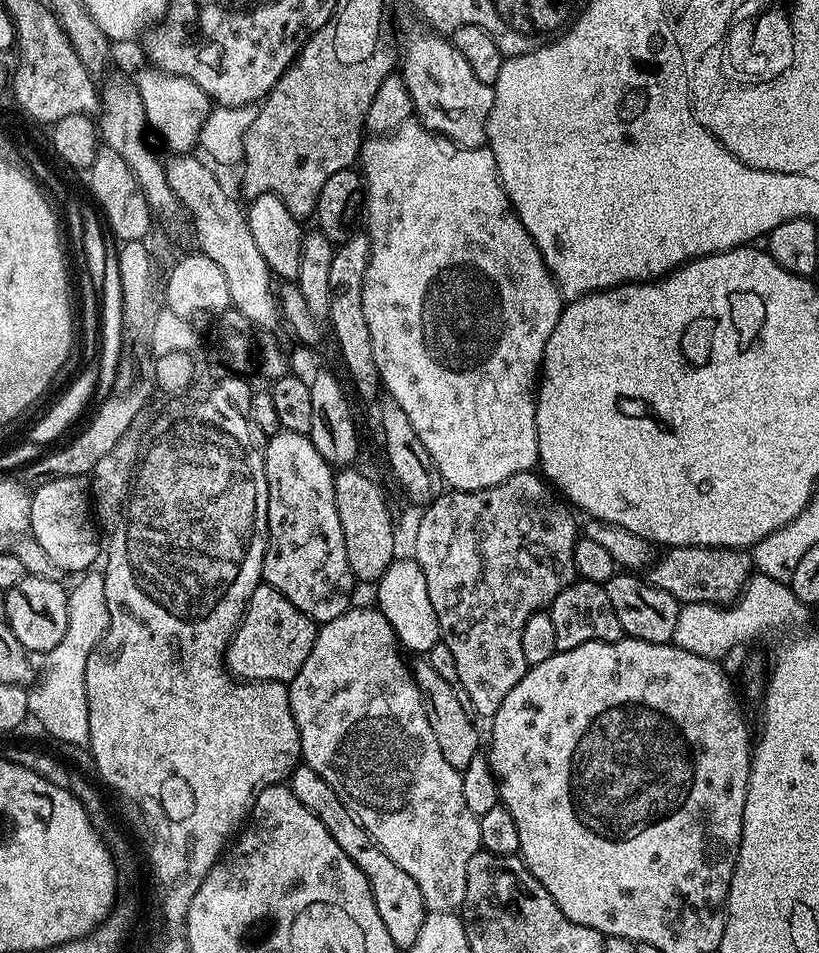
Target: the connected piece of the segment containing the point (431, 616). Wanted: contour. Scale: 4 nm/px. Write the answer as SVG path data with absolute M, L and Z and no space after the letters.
M415 558L393 560L375 588L375 603L386 622L390 622L401 649L409 648L412 652L420 652L416 654L427 654L436 644L441 643L438 618L430 602L430 590L426 590L426 574L422 574L422 566L418 566Z

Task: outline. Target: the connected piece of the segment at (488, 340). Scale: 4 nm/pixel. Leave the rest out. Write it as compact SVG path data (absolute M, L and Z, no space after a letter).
M409 122L386 136L372 136L365 139L358 157L358 164L359 167L364 167L364 184L368 187L368 196L366 192L366 208L368 204L368 229L366 229L366 235L370 246L370 258L368 259L366 274L362 282L362 314L366 314L366 326L370 326L370 346L374 350L374 362L378 366L378 374L380 375L383 391L392 396L394 402L398 402L398 406L402 406L402 410L406 410L406 414L410 417L410 426L414 426L414 431L418 433L418 438L422 438L422 446L426 446L426 450L430 450L430 458L434 458L434 466L440 471L440 479L449 489L457 492L473 492L490 486L498 486L498 482L506 482L506 478L510 478L519 472L533 471L537 467L540 458L538 454L538 430L536 429L538 377L544 363L546 342L550 338L550 334L554 334L554 326L558 326L558 318L560 313L564 311L565 301L560 295L560 288L554 282L554 278L548 273L548 267L534 242L534 238L530 238L526 226L522 226L522 222L517 218L516 212L512 208L510 198L504 192L492 149L487 146L483 148L462 148L459 144L455 144L453 140L449 140L448 137L442 136L438 132L431 132L430 129L425 128L419 122Z

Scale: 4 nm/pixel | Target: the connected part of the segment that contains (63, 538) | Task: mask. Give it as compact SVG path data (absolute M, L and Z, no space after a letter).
M63 476L57 480L46 480L40 489L32 492L30 506L30 536L36 540L46 555L64 574L84 574L93 567L96 555L101 555L100 536L96 533L97 521L90 507L90 496L81 477Z

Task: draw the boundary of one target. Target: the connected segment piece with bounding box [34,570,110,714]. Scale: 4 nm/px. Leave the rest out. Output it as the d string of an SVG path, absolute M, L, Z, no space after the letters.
M92 570L81 575L73 588L67 589L68 617L66 618L66 634L62 634L62 642L54 646L54 650L43 653L44 669L39 669L40 693L34 696L40 704L56 704L62 711L74 714L88 703L86 698L86 662L90 654L101 647L108 635L110 610L106 606L106 590L104 578L99 571Z

